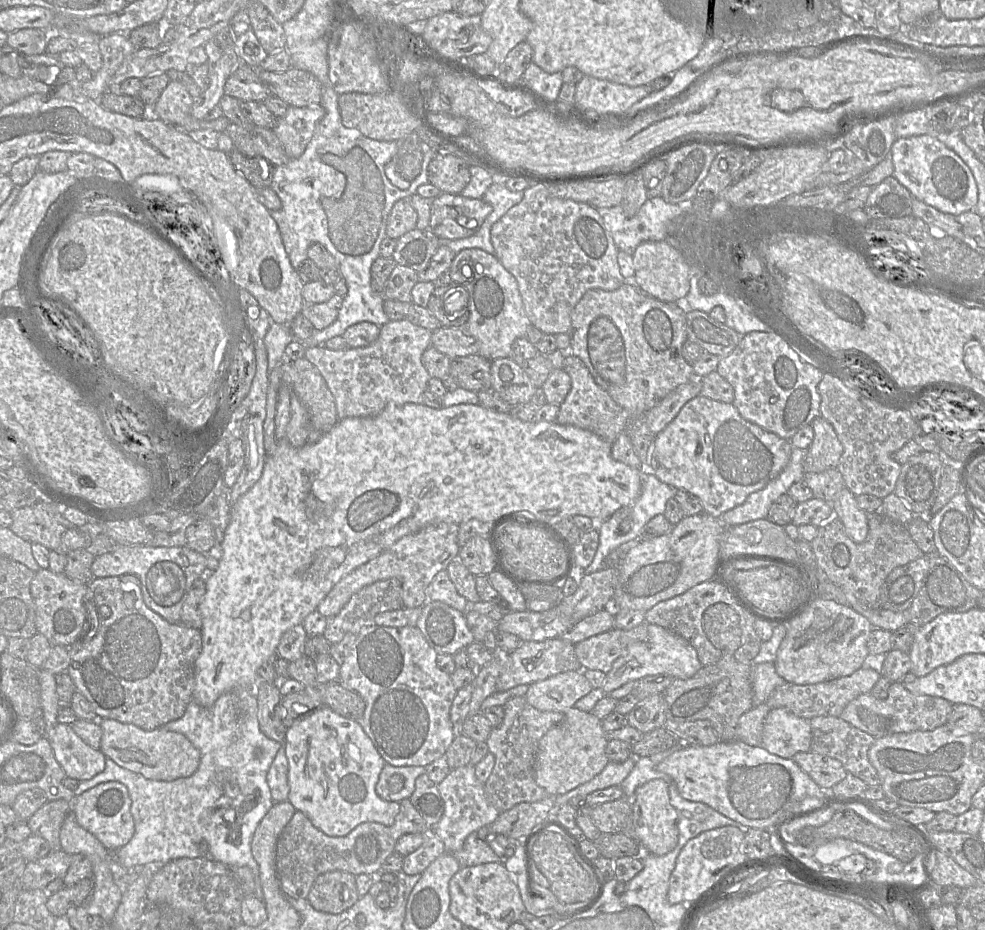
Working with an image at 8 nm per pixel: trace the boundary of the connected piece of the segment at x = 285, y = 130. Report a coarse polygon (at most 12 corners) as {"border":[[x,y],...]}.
{"border":[[289,106],[273,131],[289,159],[302,155],[324,115]]}

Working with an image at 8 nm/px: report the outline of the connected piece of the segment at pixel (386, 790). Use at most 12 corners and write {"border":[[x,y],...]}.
{"border":[[385,764],[376,784],[385,801],[409,798],[424,766]]}

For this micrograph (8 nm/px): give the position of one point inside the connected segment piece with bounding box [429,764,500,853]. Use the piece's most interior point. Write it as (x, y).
(466, 809)

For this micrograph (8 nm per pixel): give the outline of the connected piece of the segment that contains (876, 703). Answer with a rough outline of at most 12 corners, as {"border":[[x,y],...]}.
{"border":[[892,682],[840,718],[875,739],[947,724],[953,704]]}

